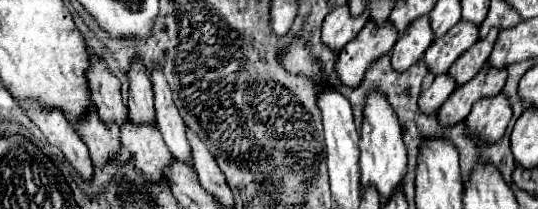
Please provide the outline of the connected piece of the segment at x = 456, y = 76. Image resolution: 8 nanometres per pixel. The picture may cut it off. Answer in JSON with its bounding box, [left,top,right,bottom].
[449,28,499,84]

